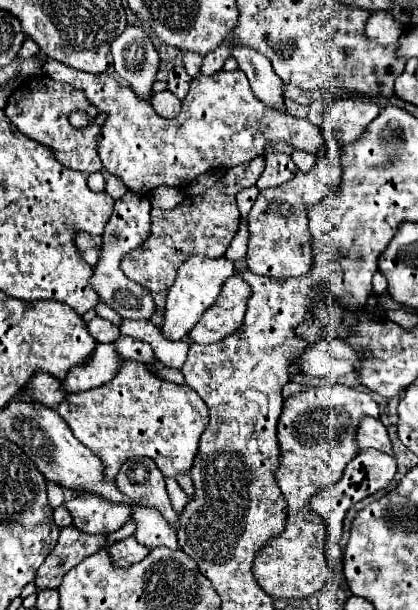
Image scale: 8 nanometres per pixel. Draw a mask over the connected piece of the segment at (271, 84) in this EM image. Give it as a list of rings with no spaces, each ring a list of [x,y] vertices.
[[[235,46],[231,56],[237,60],[239,68],[247,74],[253,94],[269,108],[273,108],[281,114],[289,114],[285,108],[283,90],[281,90],[283,80],[279,80],[279,76],[273,72],[271,62],[265,56],[261,56],[259,52],[255,52],[251,48],[243,48],[243,46]]]

